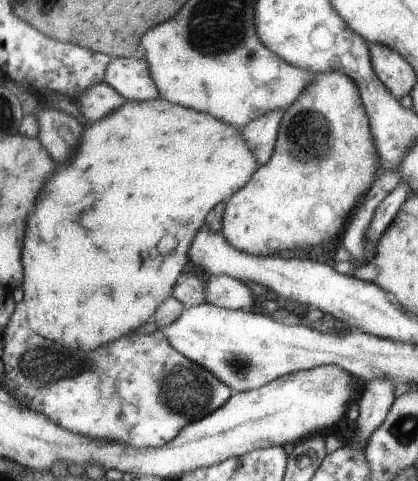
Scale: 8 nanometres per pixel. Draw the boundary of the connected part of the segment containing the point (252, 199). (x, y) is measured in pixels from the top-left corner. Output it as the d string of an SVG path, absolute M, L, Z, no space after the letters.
M341 70L314 72L311 81L283 111L271 157L230 197L224 199L221 237L233 249L252 256L272 256L286 249L317 251L323 242L338 236L345 215L373 183L377 158L367 118L352 79Z

